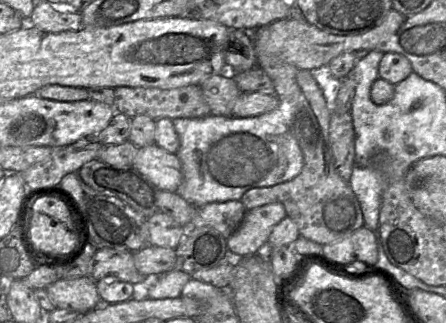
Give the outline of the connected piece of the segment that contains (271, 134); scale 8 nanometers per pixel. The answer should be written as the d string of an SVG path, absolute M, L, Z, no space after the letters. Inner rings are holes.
M279 100L274 110L253 117L208 115L175 118L172 122L180 139L176 155L183 172L183 180L176 193L196 207L212 202L241 200L248 190L289 181L303 168L303 153L293 134L293 105L288 100Z

